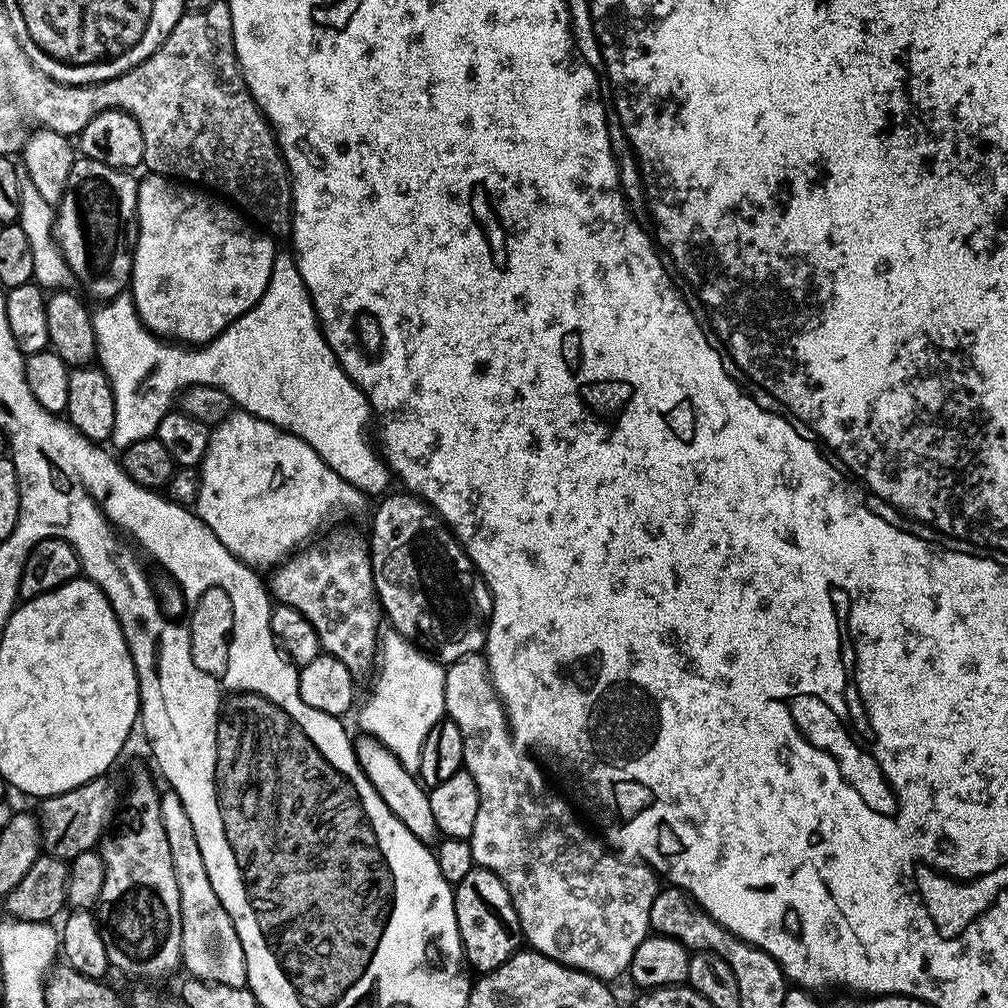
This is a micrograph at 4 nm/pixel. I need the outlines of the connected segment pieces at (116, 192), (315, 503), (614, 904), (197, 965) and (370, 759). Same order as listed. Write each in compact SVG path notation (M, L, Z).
M78 158L70 170L70 178L66 178L64 196L60 199L59 204L55 205L54 239L70 266L75 283L77 285L80 283L96 299L96 302L110 301L129 287L132 259L136 253L136 235L138 234L137 183L137 177L131 171L106 166L102 162Z
M234 410L211 429L206 454L198 467L200 489L194 506L196 515L230 554L253 570L271 569L305 547L315 537L312 535L319 530L320 524L326 523L339 508L344 512L360 512L366 503L364 493L338 478L302 438L243 410Z
M471 652L469 656L458 658L452 664L447 665L444 673L446 682L446 694L444 695L444 710L447 719L452 720L462 733L462 750L464 751L463 771L474 778L474 786L478 786L478 818L474 818L474 830L470 837L472 853L479 867L490 870L502 878L506 890L512 899L514 910L518 914L520 931L523 939L528 940L535 951L541 952L543 956L549 956L552 960L557 960L559 964L566 964L569 968L577 968L583 972L589 972L592 976L597 976L605 982L612 982L615 976L624 976L630 966L630 958L634 958L634 950L650 935L648 923L650 922L650 906L654 906L654 898L658 891L658 876L653 869L643 862L633 862L623 855L617 854L609 849L599 835L587 832L582 825L576 821L576 816L572 813L572 808L559 796L552 792L548 785L549 777L545 769L525 749L517 744L512 736L512 729L508 727L508 715L504 713L504 707L500 701L500 695L494 690L492 678L488 674L488 661L484 659L480 652Z
M171 790L160 792L160 809L162 827L166 830L166 842L170 842L170 858L174 861L174 878L178 878L178 902L182 910L180 959L183 971L189 977L205 980L208 984L245 987L248 983L248 975L242 942L238 942L238 930L234 930L234 922L230 914L226 914L226 906L218 902L218 894L214 894L214 886L210 886L210 874L206 874L206 862L202 862L202 850L198 850L198 838L194 835L190 814L186 814L186 806L182 806L182 798L178 798L178 794Z
M357 735L354 740L356 749L356 761L360 763L360 768L366 774L366 778L378 790L382 802L390 806L390 810L414 834L414 838L425 842L432 842L437 839L436 823L434 822L434 813L430 811L430 798L425 785L421 784L419 779L413 773L408 772L394 753L382 742L378 742L373 736Z

